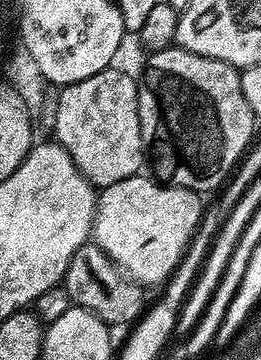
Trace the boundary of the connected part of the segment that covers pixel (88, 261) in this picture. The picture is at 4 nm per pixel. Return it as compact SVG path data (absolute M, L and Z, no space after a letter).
M94 242L83 244L77 250L77 254L73 254L71 264L67 267L65 287L72 305L97 314L97 318L101 318L109 326L116 326L115 324L131 326L144 315L144 289L130 276L124 274L119 265L112 262Z

